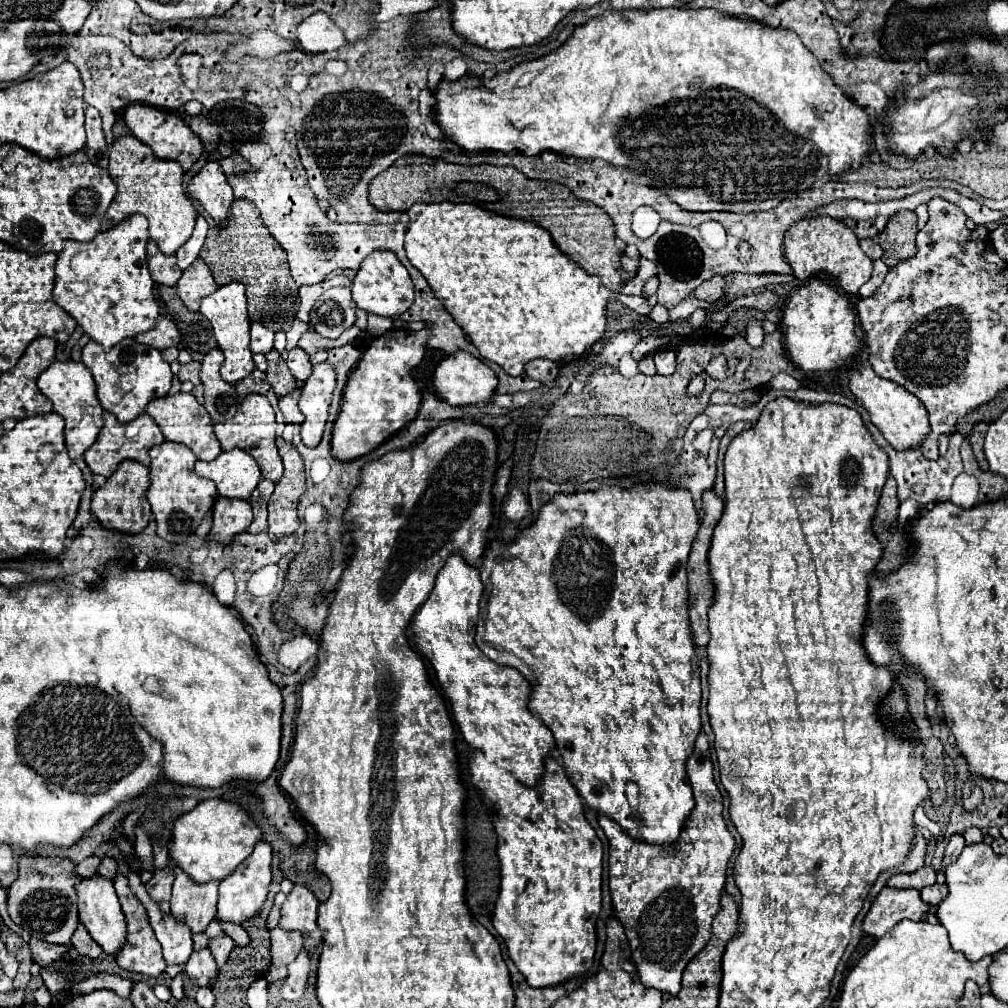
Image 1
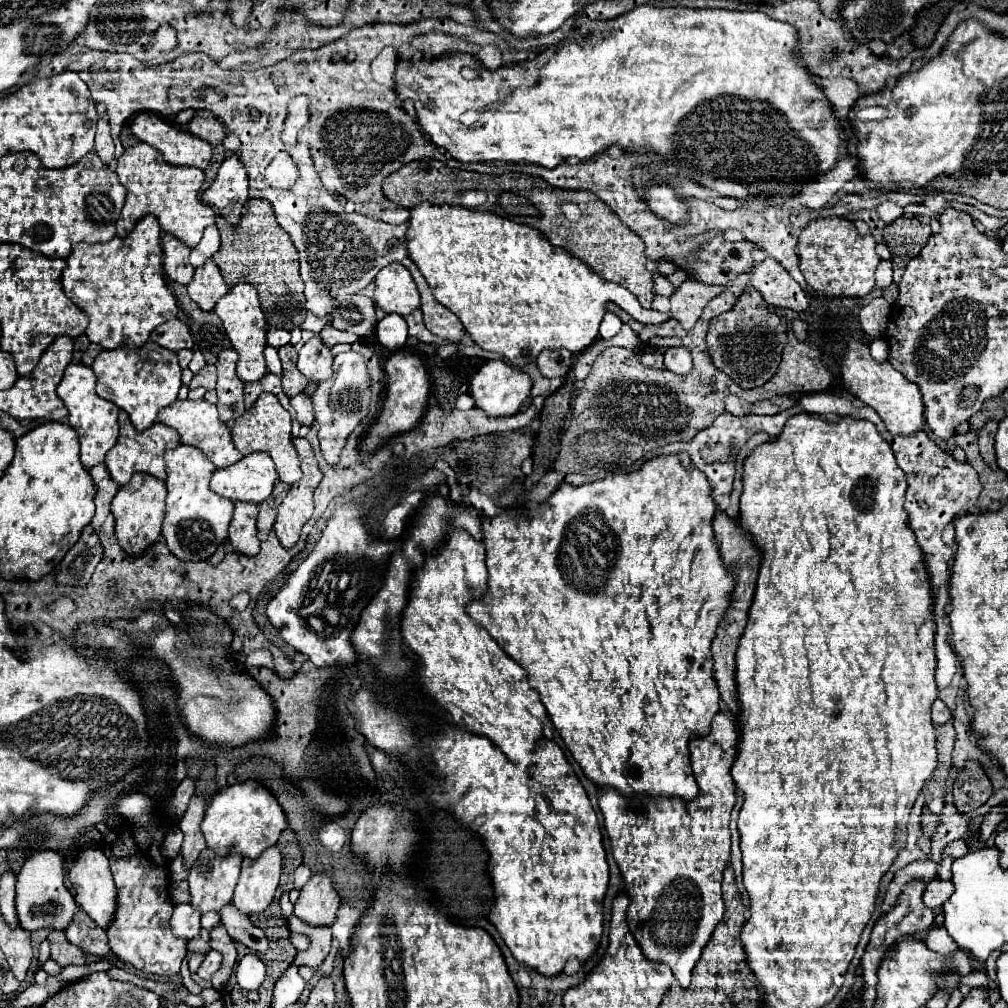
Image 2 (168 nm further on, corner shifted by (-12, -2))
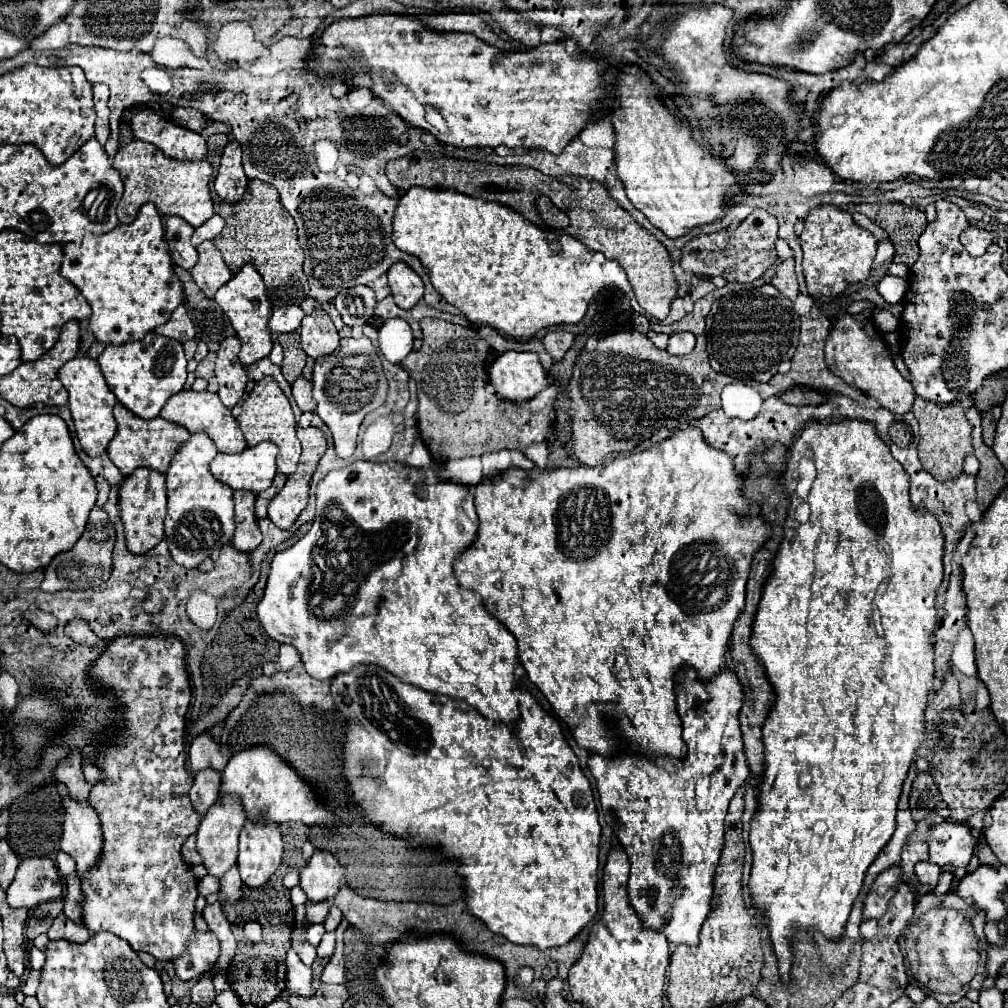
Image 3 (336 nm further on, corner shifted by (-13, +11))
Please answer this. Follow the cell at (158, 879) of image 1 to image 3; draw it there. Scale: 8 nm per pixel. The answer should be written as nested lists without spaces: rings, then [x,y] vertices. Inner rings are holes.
[[[205,769],[203,773],[197,773],[195,775],[195,781],[193,781],[193,787],[189,791],[189,797],[191,797],[191,803],[193,803],[193,809],[205,817],[207,811],[211,809],[211,805],[217,803],[217,793],[219,793],[219,781],[221,781],[221,775],[213,769]]]

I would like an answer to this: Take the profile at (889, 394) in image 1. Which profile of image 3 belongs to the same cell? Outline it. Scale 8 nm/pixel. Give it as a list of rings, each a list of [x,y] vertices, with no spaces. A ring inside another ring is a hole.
[[[855,315],[839,317],[825,345],[827,367],[833,369],[833,373],[839,375],[845,383],[875,397],[881,407],[887,407],[891,413],[909,413],[915,401],[911,381],[897,371],[887,347],[877,337],[877,329],[871,321],[857,319]]]

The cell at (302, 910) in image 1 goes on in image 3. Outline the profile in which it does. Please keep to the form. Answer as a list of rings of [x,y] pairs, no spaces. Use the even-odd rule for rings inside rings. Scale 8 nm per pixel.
[[[315,851],[311,861],[301,871],[299,887],[313,903],[331,901],[339,891],[341,877],[343,877],[343,867],[333,855],[327,851]]]

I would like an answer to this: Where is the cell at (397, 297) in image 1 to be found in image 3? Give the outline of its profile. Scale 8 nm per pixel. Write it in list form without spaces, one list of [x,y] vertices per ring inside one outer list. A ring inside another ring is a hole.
[[[397,261],[391,265],[387,279],[395,303],[403,309],[411,309],[423,297],[423,281],[411,267],[407,267],[407,263]]]

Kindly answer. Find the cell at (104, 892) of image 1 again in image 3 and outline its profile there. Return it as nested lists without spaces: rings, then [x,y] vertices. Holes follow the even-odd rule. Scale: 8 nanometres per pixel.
[[[63,799],[65,821],[61,835],[61,851],[77,863],[77,875],[85,875],[97,867],[103,853],[103,837],[95,809],[85,801]]]

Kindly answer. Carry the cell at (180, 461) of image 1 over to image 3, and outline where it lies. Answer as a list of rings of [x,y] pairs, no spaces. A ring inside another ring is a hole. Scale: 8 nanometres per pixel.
[[[195,433],[173,455],[167,477],[167,517],[165,539],[173,559],[191,569],[207,557],[213,557],[225,543],[231,541],[235,531],[233,521],[233,489],[215,481],[209,473],[209,463],[217,455],[215,443],[205,433]]]

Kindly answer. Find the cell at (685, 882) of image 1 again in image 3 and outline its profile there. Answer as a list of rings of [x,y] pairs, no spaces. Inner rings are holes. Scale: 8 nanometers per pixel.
[[[693,669],[677,675],[677,713],[683,723],[683,739],[689,747],[689,753],[683,761],[667,757],[651,761],[631,753],[619,753],[611,759],[595,753],[589,757],[589,769],[597,781],[605,821],[615,831],[631,861],[627,885],[631,907],[641,917],[645,929],[663,933],[673,947],[699,945],[699,931],[711,911],[713,879],[723,851],[723,821],[729,801],[749,775],[737,717],[743,705],[743,691],[737,677],[727,673],[727,669],[721,669],[719,675],[715,675],[711,681],[699,681],[695,675],[697,673]]]

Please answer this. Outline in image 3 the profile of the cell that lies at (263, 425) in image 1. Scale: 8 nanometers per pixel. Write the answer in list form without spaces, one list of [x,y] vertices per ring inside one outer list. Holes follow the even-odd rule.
[[[263,377],[253,391],[249,393],[249,397],[243,401],[241,405],[241,415],[237,417],[237,423],[245,435],[247,445],[251,447],[253,443],[261,443],[261,441],[271,441],[279,447],[279,455],[277,455],[277,469],[283,475],[291,475],[297,467],[299,455],[301,455],[301,443],[295,435],[295,417],[291,411],[291,405],[287,401],[287,397],[283,395],[283,391],[279,389],[277,381],[273,377]]]

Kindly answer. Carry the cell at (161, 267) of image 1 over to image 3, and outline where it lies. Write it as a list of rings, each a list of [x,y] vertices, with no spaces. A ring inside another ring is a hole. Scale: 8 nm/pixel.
[[[165,217],[165,239],[175,265],[191,269],[197,263],[197,251],[191,245],[193,227],[179,217]]]

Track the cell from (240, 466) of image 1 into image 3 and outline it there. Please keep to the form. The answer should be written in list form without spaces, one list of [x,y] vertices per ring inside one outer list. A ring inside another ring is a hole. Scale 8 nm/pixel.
[[[267,441],[255,447],[247,447],[237,455],[217,455],[211,461],[211,473],[217,481],[229,485],[231,489],[245,489],[251,493],[261,493],[271,487],[277,473],[275,467],[277,445]]]

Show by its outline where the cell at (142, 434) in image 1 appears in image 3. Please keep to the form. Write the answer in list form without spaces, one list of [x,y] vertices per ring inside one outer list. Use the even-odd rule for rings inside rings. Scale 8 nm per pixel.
[[[121,403],[115,405],[113,415],[115,415],[119,429],[117,429],[117,435],[113,437],[113,441],[109,443],[107,453],[109,453],[109,459],[115,463],[115,467],[123,473],[123,477],[131,475],[139,467],[151,467],[159,473],[165,473],[177,447],[189,439],[189,431],[183,429],[181,425],[175,425],[163,417],[141,419],[141,417],[133,415],[131,411],[127,411]]]

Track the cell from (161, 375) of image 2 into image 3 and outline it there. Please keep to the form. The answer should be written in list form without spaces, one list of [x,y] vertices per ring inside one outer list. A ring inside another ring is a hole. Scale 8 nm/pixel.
[[[155,331],[147,333],[141,341],[135,341],[135,343],[107,345],[97,361],[115,397],[131,413],[143,419],[157,417],[165,401],[173,393],[179,393],[183,389],[185,377],[187,377],[187,359],[183,355],[183,345],[175,339],[157,335]]]

